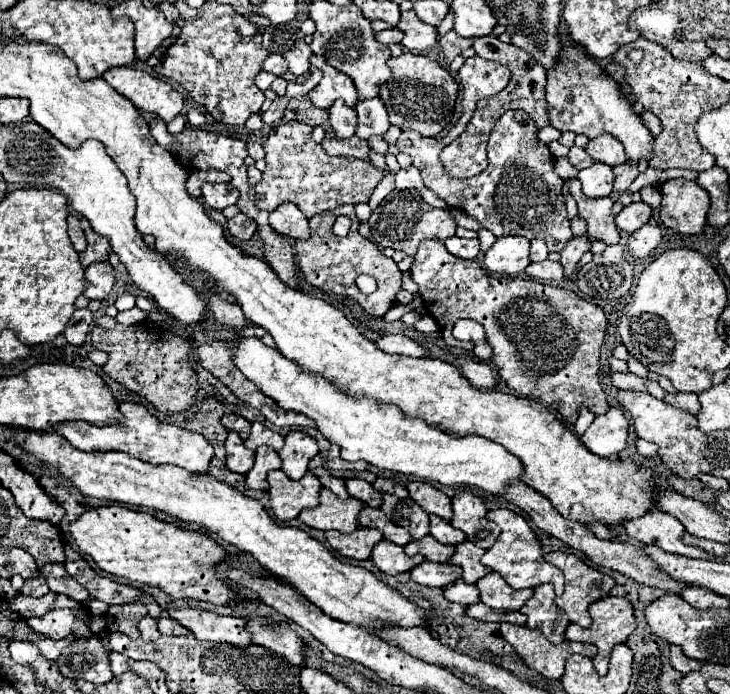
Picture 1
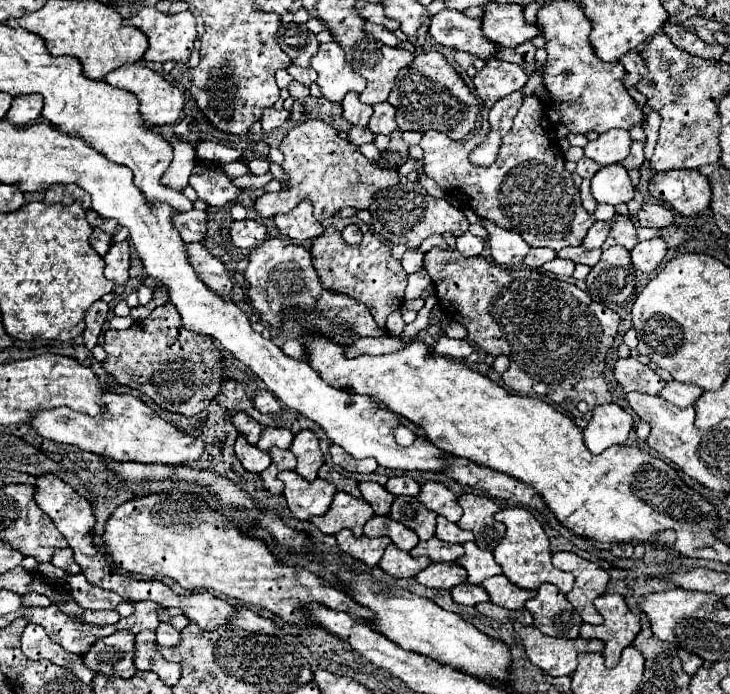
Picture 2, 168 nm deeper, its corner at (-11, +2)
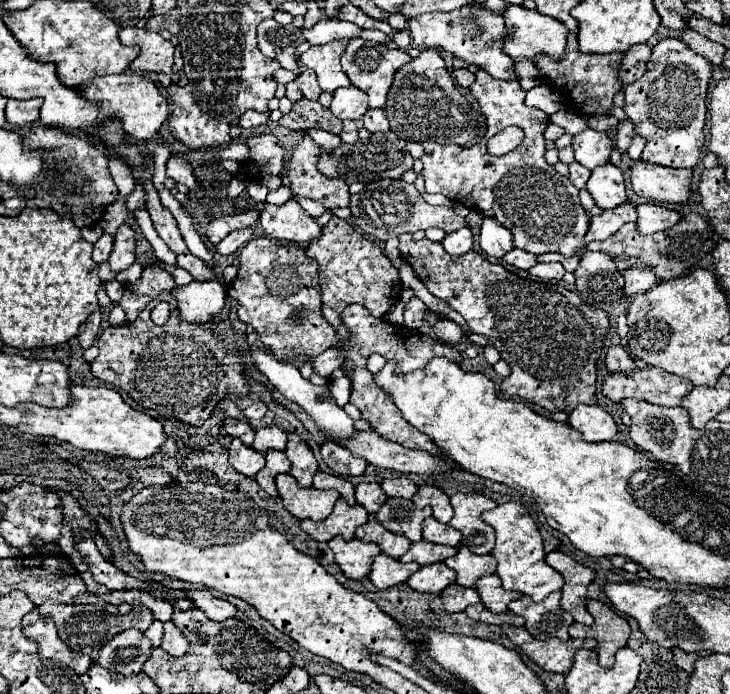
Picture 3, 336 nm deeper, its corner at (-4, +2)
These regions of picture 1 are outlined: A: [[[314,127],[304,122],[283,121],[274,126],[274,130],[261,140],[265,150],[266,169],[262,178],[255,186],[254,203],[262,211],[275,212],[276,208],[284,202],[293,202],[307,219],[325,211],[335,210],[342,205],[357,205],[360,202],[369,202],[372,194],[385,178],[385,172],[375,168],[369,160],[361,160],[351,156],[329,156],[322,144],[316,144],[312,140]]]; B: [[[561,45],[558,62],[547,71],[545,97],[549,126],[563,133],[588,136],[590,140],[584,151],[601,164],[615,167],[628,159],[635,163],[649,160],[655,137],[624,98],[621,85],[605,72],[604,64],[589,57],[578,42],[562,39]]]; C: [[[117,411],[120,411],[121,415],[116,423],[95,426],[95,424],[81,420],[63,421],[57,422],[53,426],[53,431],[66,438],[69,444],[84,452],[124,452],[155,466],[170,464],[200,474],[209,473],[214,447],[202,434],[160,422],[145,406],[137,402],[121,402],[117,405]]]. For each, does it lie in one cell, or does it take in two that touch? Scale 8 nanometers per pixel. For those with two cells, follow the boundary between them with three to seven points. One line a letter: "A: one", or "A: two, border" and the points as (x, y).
A: one
B: two, border (590, 139), (601, 133), (609, 133), (617, 139), (625, 155), (629, 158)
C: one

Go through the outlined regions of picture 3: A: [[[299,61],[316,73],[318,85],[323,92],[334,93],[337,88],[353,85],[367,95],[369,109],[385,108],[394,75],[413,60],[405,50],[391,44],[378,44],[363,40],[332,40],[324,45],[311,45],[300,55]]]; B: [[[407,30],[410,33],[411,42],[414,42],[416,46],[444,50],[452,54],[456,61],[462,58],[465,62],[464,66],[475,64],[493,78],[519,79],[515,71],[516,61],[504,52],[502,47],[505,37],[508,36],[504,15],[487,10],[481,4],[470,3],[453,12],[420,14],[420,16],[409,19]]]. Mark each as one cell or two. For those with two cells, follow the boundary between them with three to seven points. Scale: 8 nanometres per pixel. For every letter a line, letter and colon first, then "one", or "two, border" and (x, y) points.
A: two, border (350, 40), (341, 56), (340, 66), (351, 84)
B: one

